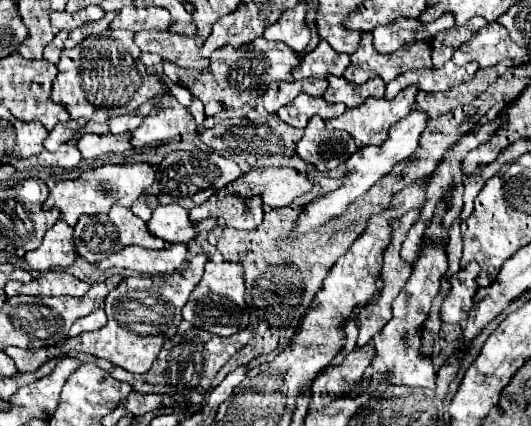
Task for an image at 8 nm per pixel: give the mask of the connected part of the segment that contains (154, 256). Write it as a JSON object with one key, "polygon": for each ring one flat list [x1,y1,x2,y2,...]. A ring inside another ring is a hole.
{"polygon":[[166,245,160,251,150,251,144,247,126,247,108,259,96,263,98,269,110,269,110,267,122,267,132,269,140,275,156,277,156,275,168,275,176,271,186,261,186,245]]}

